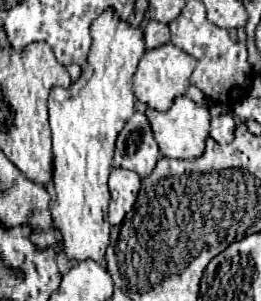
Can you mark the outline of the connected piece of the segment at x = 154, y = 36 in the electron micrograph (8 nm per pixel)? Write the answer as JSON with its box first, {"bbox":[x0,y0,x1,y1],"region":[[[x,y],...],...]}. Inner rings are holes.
{"bbox":[144,20,170,50],"region":[[[150,20],[146,24],[146,28],[144,28],[144,42],[146,42],[148,50],[158,48],[162,44],[168,44],[170,42],[170,30],[168,30],[168,26]]]}

